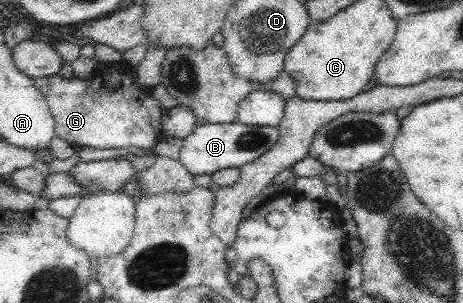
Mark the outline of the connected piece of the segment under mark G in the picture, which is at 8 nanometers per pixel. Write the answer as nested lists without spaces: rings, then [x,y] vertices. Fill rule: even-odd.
[[[99,62],[89,78],[72,75],[65,78],[60,74],[34,79],[34,86],[42,92],[47,100],[50,112],[55,120],[56,137],[69,142],[75,148],[85,146],[98,150],[126,149],[136,147],[145,150],[145,155],[151,157],[151,151],[165,137],[160,127],[160,121],[165,114],[162,104],[152,94],[153,86],[140,85],[136,81],[136,67],[125,62]]]

